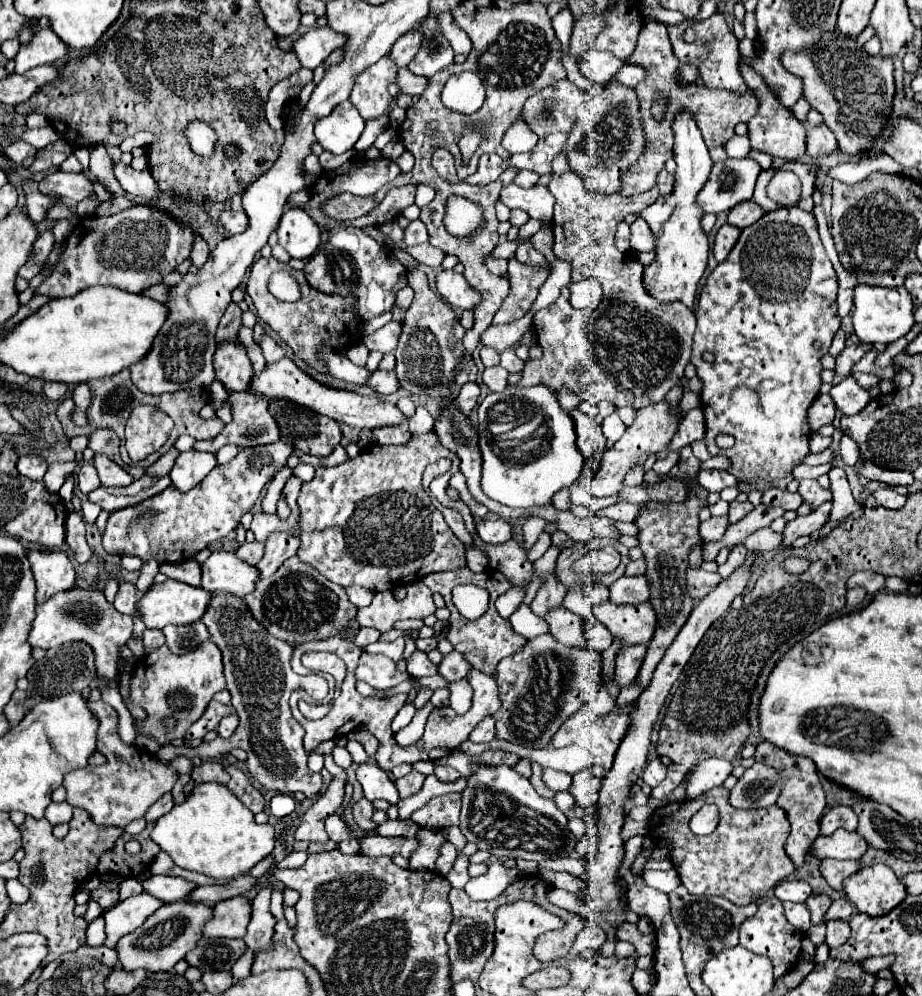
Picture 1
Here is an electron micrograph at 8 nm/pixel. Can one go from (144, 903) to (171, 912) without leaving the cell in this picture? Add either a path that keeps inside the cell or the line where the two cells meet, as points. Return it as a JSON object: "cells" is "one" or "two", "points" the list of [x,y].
{"cells":"two","points":[[136,930],[140,928],[140,925],[144,924],[144,921],[147,921],[147,918],[152,913],[155,913],[165,903]]}

